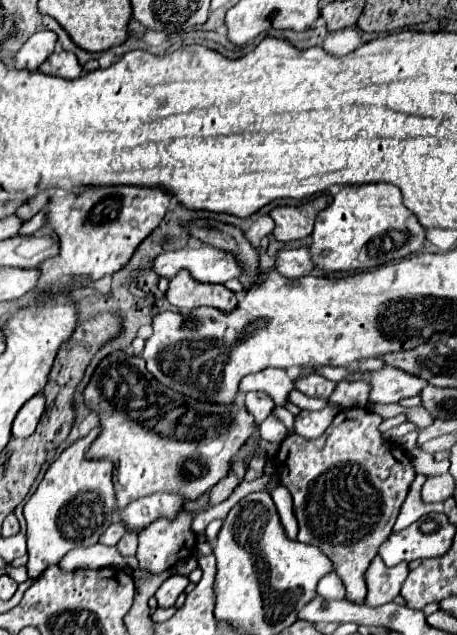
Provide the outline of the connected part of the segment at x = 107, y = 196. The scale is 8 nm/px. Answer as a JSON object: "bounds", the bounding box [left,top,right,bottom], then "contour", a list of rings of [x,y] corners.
{"bounds":[38,186,170,290],"contour":[[[110,186],[110,188],[84,188],[80,196],[64,196],[62,190],[50,192],[50,204],[46,208],[48,226],[56,232],[60,238],[60,256],[46,260],[40,266],[40,280],[38,290],[46,290],[52,282],[66,284],[74,276],[90,276],[92,280],[98,280],[102,276],[118,272],[134,254],[136,246],[160,224],[164,218],[168,204],[170,204],[168,192],[164,188],[136,188],[136,186]]]}

